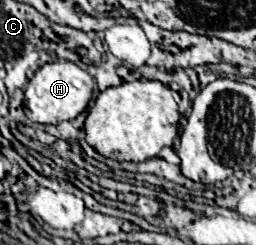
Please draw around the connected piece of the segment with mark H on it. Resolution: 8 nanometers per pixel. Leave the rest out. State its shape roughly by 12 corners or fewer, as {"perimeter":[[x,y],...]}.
{"perimeter":[[68,60],[44,64],[24,89],[32,122],[86,110],[94,78]]}

